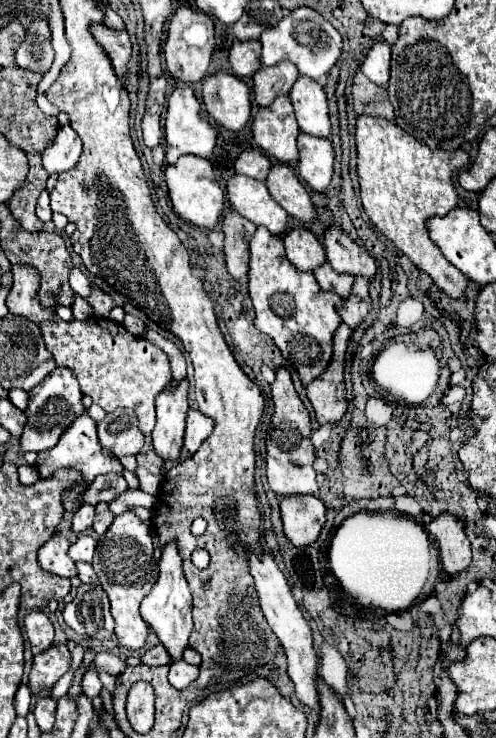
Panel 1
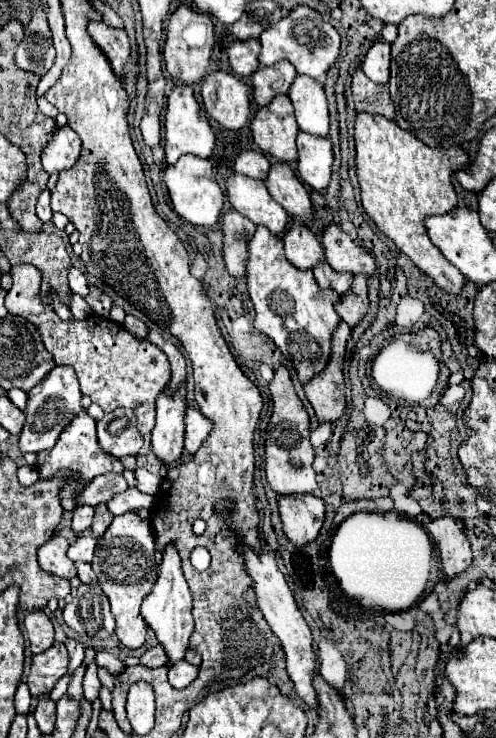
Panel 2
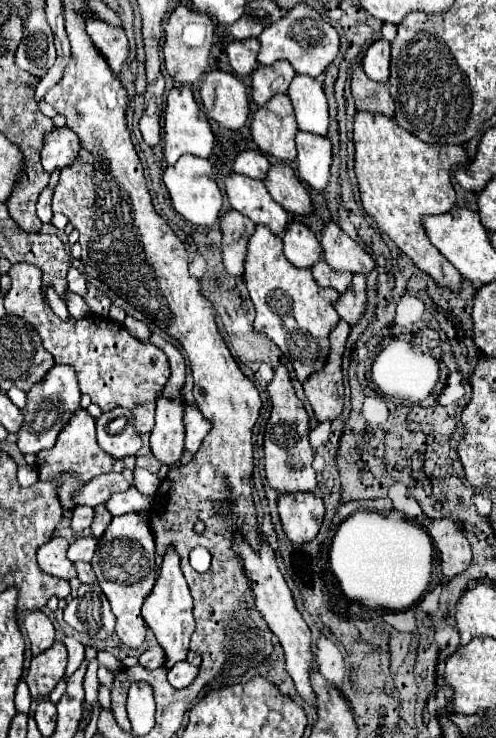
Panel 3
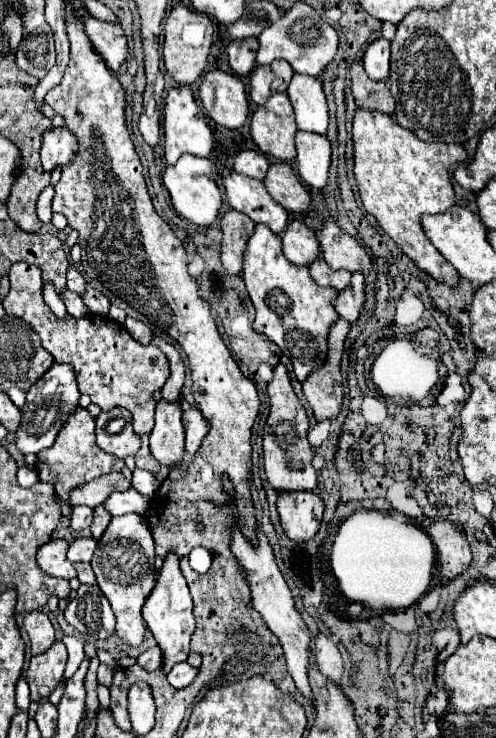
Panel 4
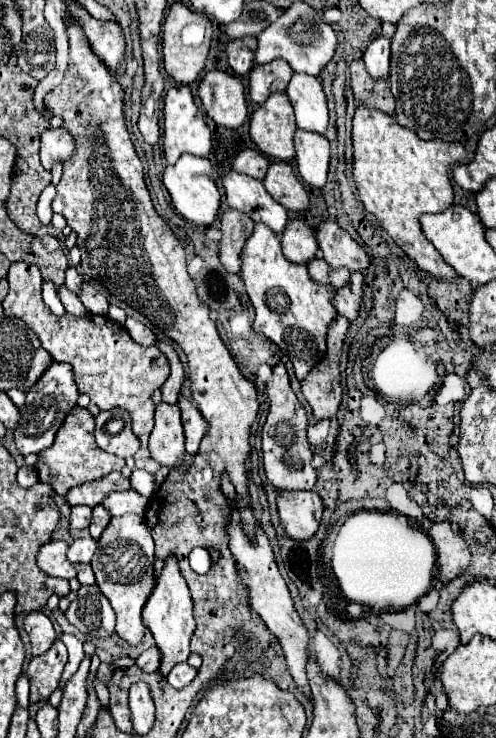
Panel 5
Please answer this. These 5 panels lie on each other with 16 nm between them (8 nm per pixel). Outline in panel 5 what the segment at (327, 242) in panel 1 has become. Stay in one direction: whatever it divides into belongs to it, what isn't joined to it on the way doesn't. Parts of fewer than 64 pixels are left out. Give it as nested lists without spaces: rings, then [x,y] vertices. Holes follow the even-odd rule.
[[[328,220],[320,226],[316,232],[320,252],[324,260],[330,264],[330,268],[346,268],[350,272],[368,272],[370,268],[370,256],[366,250],[350,238],[348,232],[344,232],[336,222]]]

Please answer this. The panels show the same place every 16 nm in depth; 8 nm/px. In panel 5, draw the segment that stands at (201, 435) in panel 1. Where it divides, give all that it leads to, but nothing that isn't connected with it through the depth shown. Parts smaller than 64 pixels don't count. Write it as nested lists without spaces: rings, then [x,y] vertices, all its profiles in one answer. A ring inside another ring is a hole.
[[[182,394],[178,396],[178,404],[182,410],[182,424],[184,424],[184,434],[186,434],[186,452],[194,454],[198,450],[204,434],[208,432],[208,422],[200,414],[200,410],[190,406],[190,402]]]

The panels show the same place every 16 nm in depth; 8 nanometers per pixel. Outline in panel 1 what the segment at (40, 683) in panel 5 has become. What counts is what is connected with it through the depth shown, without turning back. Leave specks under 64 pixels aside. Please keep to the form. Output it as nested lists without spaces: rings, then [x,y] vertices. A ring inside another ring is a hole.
[[[64,644],[52,646],[48,652],[34,656],[34,666],[28,676],[28,686],[32,694],[40,694],[42,690],[56,684],[56,680],[70,670],[70,652]]]

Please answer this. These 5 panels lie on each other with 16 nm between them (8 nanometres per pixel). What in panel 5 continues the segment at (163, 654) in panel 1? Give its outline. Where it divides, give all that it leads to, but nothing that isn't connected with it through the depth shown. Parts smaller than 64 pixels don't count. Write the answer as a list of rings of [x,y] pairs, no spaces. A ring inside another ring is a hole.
[[[154,646],[146,652],[142,652],[138,658],[136,658],[136,664],[144,670],[144,672],[154,672],[160,668],[160,650]]]

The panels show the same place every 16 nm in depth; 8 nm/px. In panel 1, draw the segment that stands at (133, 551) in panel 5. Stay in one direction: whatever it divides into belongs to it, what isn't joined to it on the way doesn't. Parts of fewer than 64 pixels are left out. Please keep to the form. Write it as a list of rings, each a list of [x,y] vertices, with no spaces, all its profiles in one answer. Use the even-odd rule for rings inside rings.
[[[132,512],[116,516],[112,526],[108,528],[108,532],[98,540],[92,568],[98,574],[100,584],[110,598],[118,642],[128,650],[140,650],[146,644],[146,636],[148,636],[150,628],[144,622],[144,618],[140,616],[138,608],[140,608],[140,602],[152,590],[152,586],[160,574],[158,562],[156,562],[154,550],[152,550],[152,538],[150,538],[148,524],[144,524]]]

